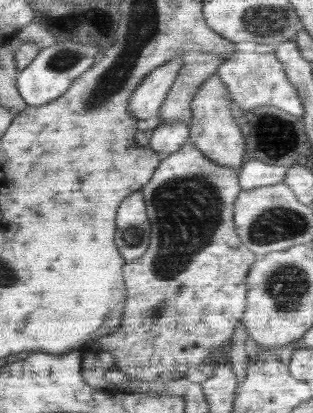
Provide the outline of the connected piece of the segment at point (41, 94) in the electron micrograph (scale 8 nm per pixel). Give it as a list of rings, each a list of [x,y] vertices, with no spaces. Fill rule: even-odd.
[[[72,39],[59,41],[57,45],[43,49],[31,65],[21,72],[19,84],[21,95],[30,105],[35,106],[43,106],[61,98],[92,68],[96,63],[95,58],[100,56],[100,53],[101,44],[93,42],[85,44]]]

